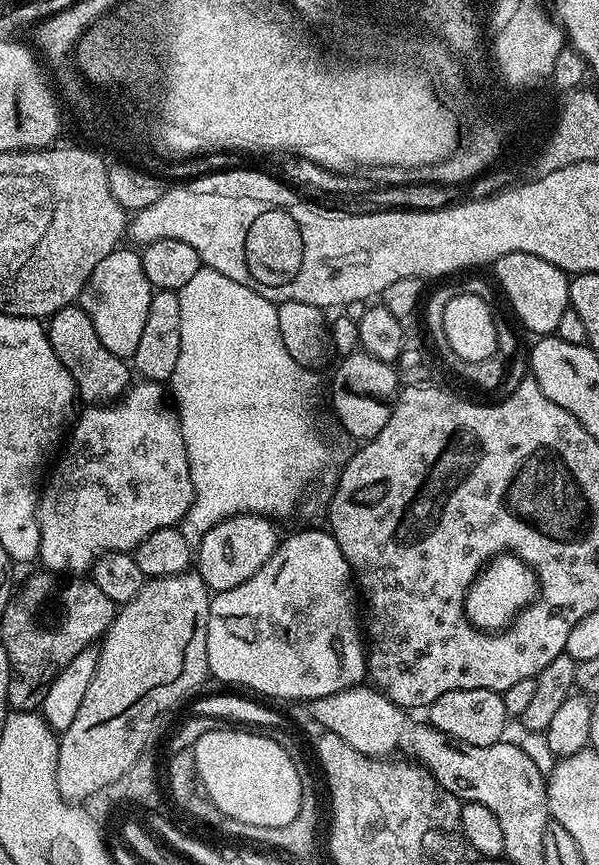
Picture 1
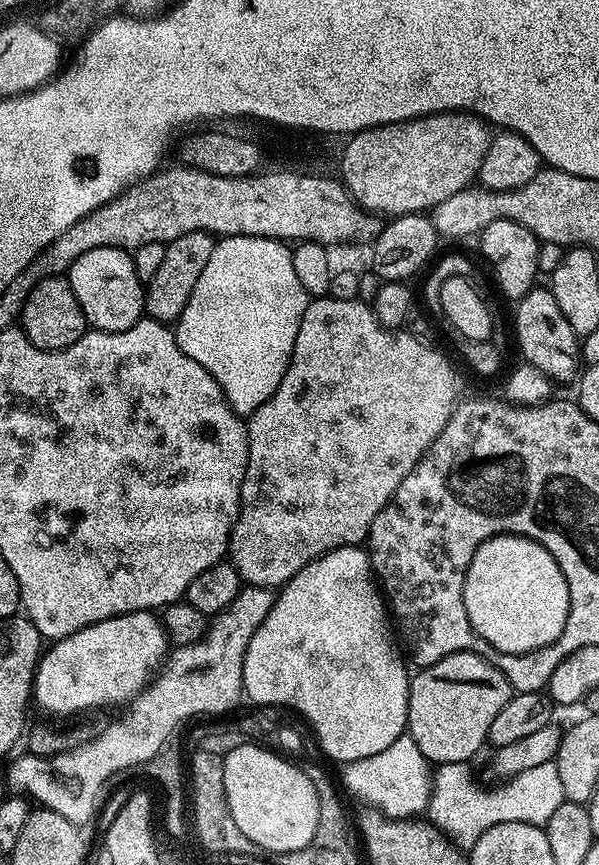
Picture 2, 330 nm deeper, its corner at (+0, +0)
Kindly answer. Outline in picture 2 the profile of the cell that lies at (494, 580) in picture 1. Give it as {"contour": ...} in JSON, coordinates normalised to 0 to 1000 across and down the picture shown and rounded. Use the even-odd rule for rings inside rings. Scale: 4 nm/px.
{"contour":[[[841,610],[811,617],[795,624],[791,636],[785,638],[778,654],[768,659],[768,696],[781,724],[781,733],[793,749],[835,761],[881,761],[905,751],[928,747],[948,724],[948,687],[945,687],[945,659],[932,640],[918,636],[912,627],[895,627],[895,620]]]}

